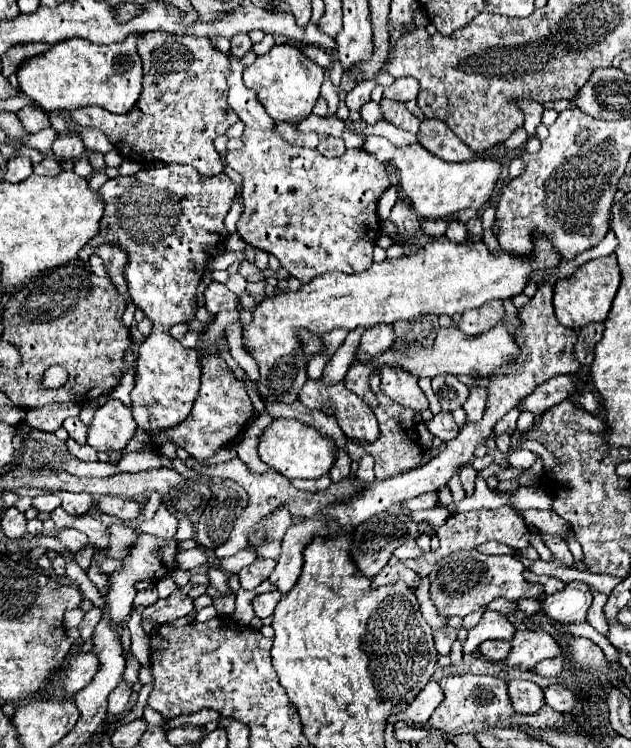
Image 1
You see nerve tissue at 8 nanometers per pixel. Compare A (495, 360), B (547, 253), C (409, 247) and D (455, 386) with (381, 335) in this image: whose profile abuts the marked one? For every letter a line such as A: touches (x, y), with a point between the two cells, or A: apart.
A: touches (372, 356)
B: touches (377, 325)
C: apart
D: apart

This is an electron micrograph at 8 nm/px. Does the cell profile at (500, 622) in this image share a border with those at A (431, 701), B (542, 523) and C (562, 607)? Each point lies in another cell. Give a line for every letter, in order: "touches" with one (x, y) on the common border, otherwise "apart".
A: apart
B: apart
C: apart

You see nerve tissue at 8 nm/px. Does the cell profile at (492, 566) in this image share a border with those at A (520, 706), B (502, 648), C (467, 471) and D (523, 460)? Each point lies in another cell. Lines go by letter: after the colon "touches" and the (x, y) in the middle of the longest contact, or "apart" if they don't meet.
A: apart
B: apart
C: apart
D: apart

